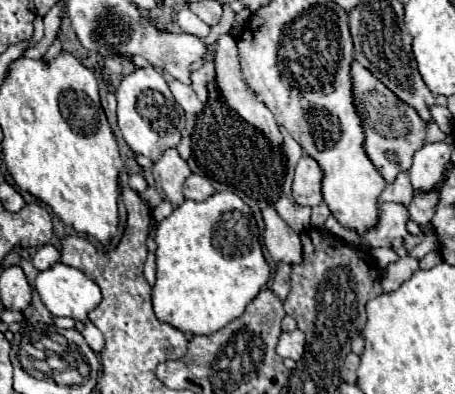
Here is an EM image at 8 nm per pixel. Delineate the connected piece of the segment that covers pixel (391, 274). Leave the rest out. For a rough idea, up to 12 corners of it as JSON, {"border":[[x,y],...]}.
{"border":[[401,256],[387,264],[383,292],[397,290],[419,270],[415,258]]}

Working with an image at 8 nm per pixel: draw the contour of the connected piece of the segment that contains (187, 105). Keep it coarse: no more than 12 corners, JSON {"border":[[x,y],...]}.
{"border":[[171,84],[173,94],[179,98],[187,114],[199,114],[203,110],[193,88]]}

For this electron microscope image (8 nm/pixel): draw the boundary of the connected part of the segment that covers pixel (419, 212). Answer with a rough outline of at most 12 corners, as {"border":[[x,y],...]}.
{"border":[[439,190],[417,192],[409,204],[411,220],[427,224],[437,208]]}

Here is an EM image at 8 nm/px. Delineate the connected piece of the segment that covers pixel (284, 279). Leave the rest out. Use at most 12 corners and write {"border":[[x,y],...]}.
{"border":[[277,264],[271,290],[285,300],[289,294],[289,264]]}

